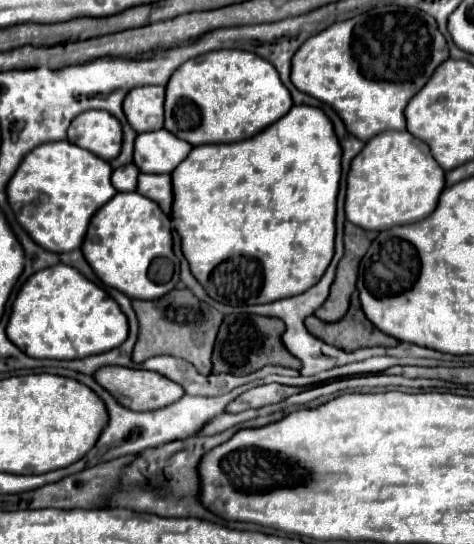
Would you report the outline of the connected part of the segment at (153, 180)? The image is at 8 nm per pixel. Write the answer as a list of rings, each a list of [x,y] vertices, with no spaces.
[[[140,174],[138,182],[138,194],[144,194],[146,198],[152,198],[164,214],[172,212],[172,178],[170,174]]]

